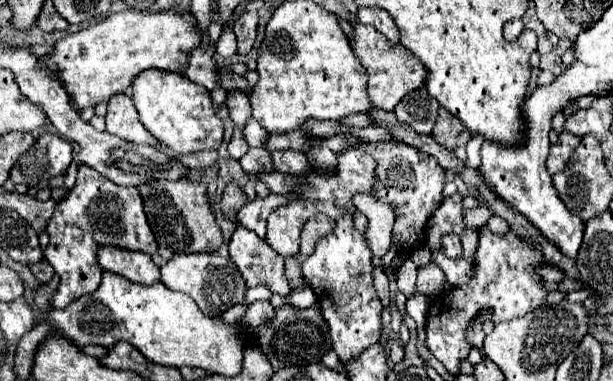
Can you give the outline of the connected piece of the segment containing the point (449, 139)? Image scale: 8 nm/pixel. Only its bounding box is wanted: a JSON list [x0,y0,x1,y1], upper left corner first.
[431,107,471,151]

